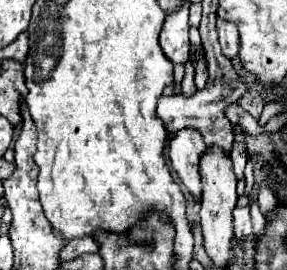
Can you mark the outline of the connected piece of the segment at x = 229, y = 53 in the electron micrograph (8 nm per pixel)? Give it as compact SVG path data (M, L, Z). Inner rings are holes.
M218 17L218 39L220 39L220 47L222 47L222 55L228 59L234 59L238 55L238 29L234 29L234 25L222 21Z

